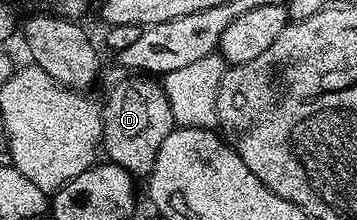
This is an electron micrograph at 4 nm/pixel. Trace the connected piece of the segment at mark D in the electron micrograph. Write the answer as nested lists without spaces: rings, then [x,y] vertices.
[[[143,73],[126,76],[107,95],[103,109],[103,142],[101,151],[110,162],[125,169],[132,177],[150,176],[161,141],[169,137],[177,124],[173,109],[169,109],[169,97],[165,97],[163,84],[158,78]]]

